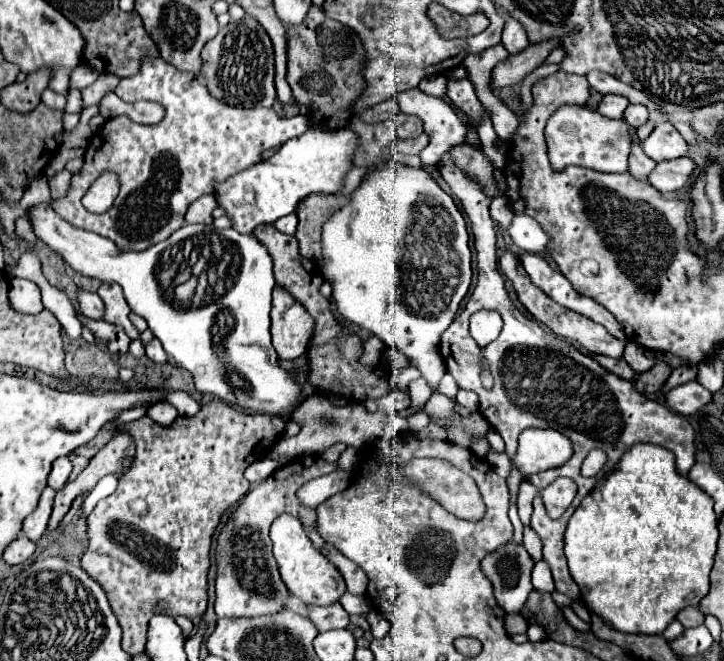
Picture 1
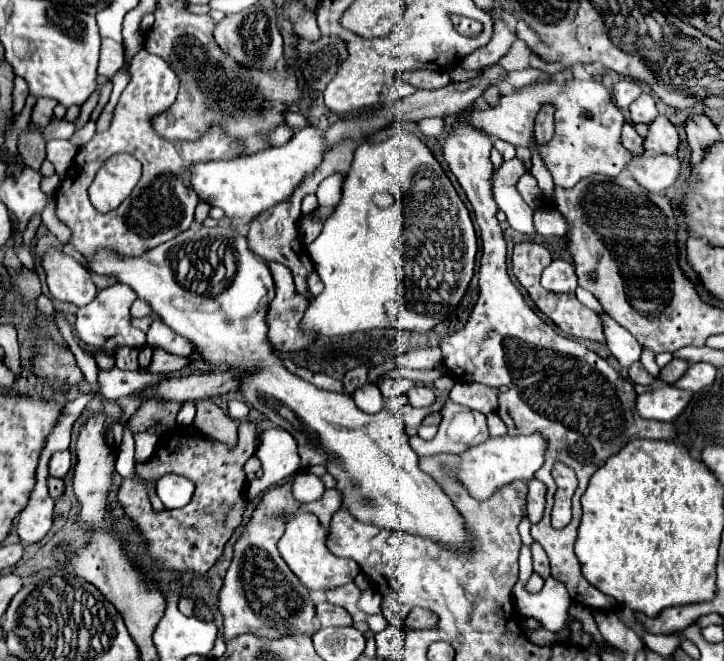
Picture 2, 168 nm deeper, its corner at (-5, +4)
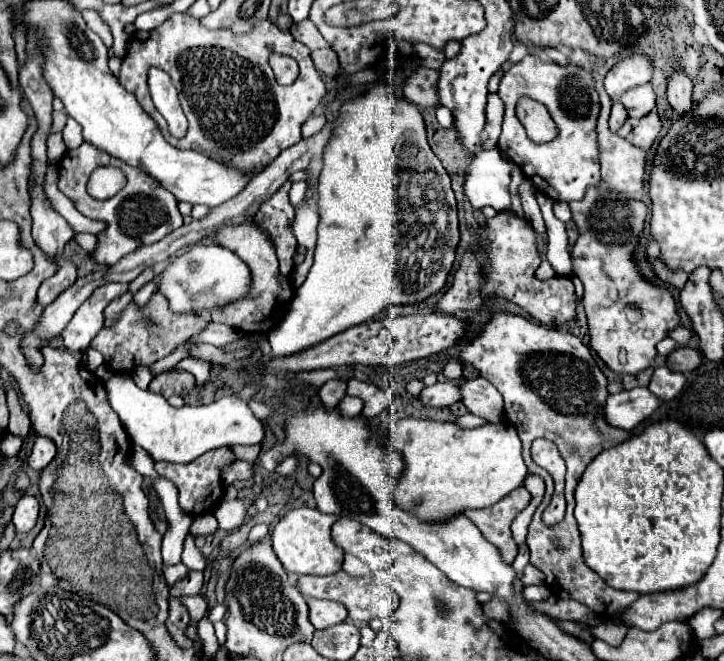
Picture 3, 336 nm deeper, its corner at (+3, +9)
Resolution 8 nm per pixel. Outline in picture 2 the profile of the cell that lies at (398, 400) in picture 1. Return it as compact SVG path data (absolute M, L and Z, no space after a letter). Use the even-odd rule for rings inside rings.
M412 387L406 395L412 407L428 407L434 403L434 391L430 387Z

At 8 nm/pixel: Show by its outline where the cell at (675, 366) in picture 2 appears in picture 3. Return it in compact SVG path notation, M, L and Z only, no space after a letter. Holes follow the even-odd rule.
M682 346L678 350L674 350L672 354L668 354L666 358L666 366L672 372L692 372L702 364L702 354L694 348Z

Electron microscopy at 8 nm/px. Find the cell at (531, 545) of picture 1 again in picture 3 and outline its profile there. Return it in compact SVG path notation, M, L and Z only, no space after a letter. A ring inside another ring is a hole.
M526 566L524 568L524 576L522 576L522 584L544 584L544 576L536 566Z

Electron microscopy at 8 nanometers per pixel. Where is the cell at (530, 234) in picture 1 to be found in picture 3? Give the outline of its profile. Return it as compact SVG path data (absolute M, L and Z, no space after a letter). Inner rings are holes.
M482 150L472 158L464 176L464 194L472 208L492 206L502 212L510 208L510 170L512 162L498 150Z

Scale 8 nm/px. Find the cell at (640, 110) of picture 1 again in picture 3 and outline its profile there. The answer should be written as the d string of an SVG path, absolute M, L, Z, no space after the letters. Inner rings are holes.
M642 84L638 88L630 88L622 94L622 104L628 110L628 116L632 120L638 120L646 116L656 106L656 94L650 84Z

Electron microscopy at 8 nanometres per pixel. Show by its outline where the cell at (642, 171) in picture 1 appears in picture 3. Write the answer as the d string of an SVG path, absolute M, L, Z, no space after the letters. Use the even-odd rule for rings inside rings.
M614 100L612 104L612 114L610 114L610 130L618 132L618 128L626 122L626 108L622 108L622 104L618 100Z

